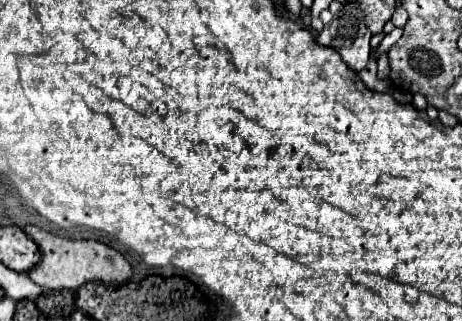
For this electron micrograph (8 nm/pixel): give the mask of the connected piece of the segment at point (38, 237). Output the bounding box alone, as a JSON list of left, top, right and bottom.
[23,226,133,290]

